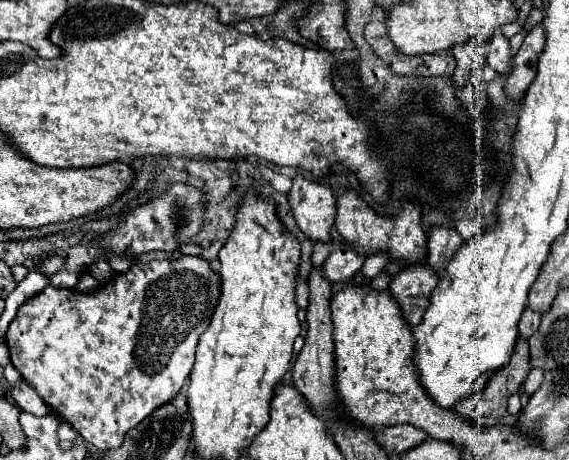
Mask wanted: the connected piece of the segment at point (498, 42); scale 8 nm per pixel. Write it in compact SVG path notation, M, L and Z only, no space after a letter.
M495 33L489 41L487 65L497 73L509 73L509 69L513 69L513 59L509 57L509 39L505 39L501 33Z

